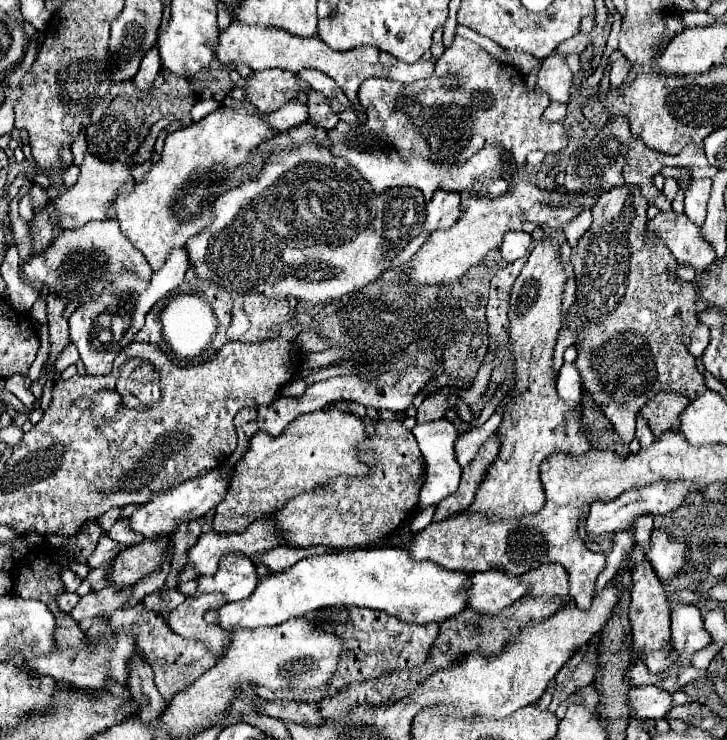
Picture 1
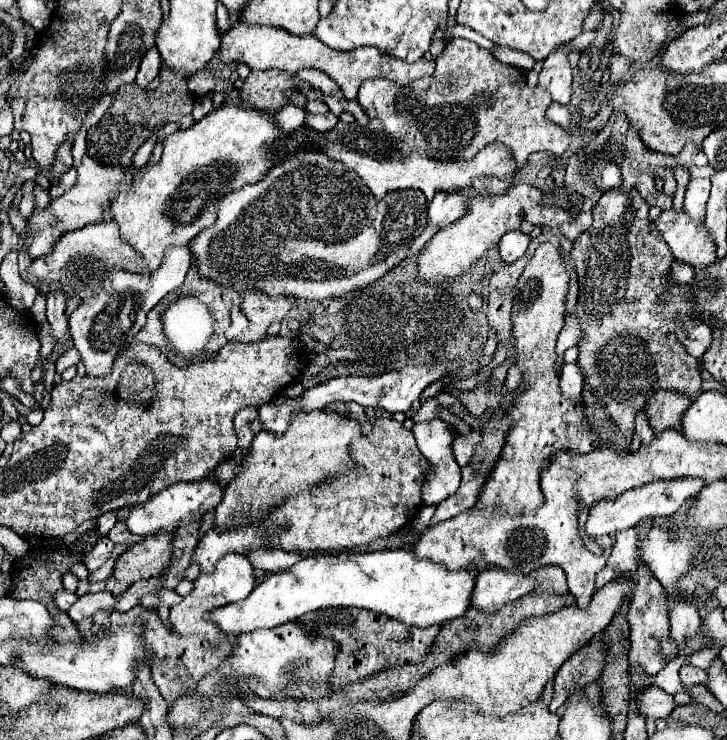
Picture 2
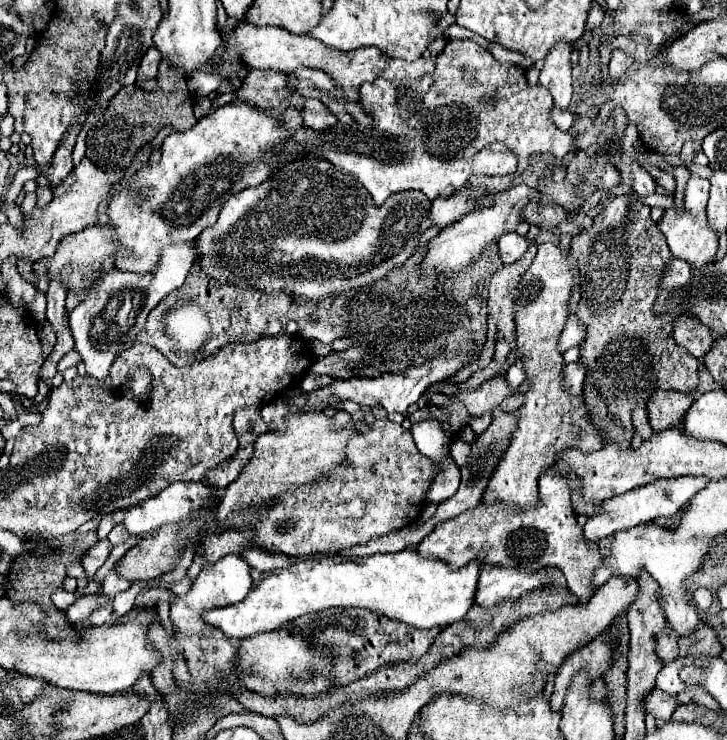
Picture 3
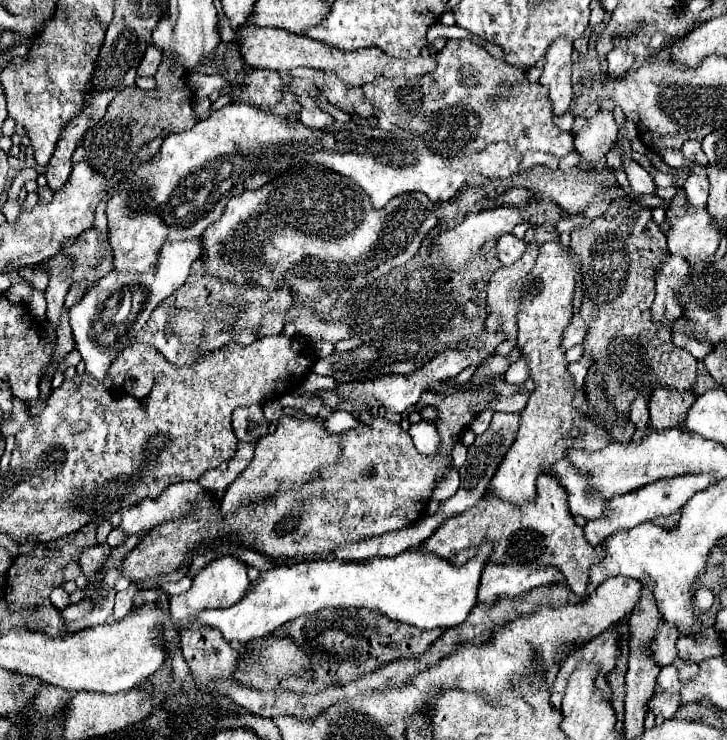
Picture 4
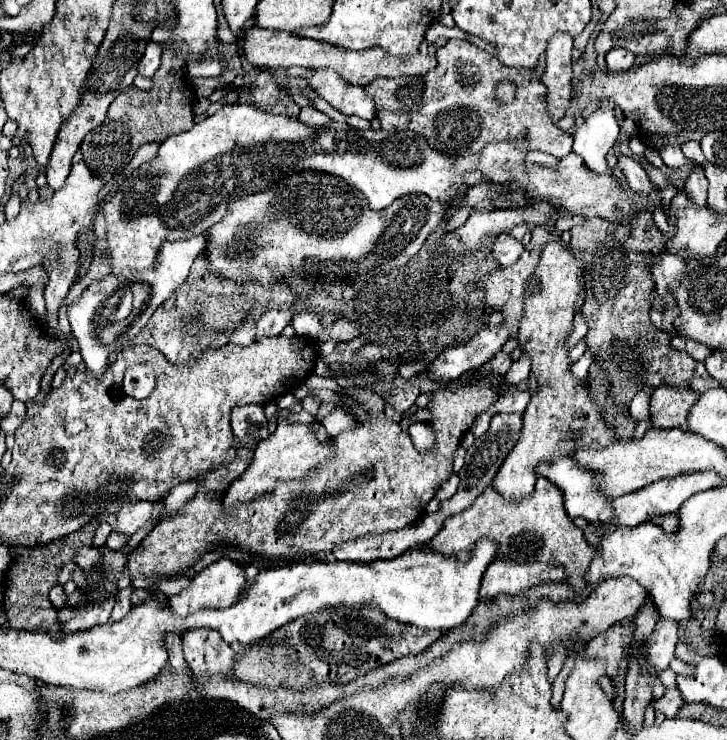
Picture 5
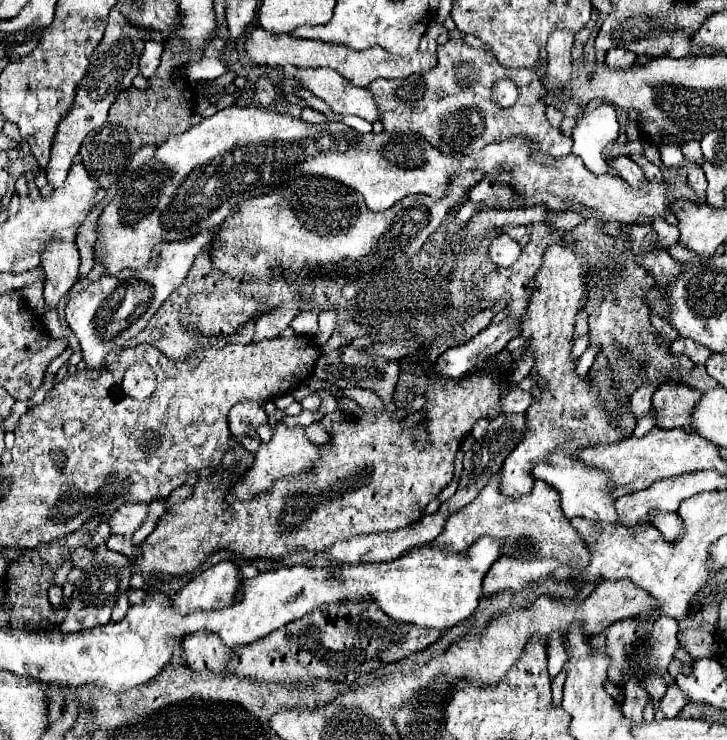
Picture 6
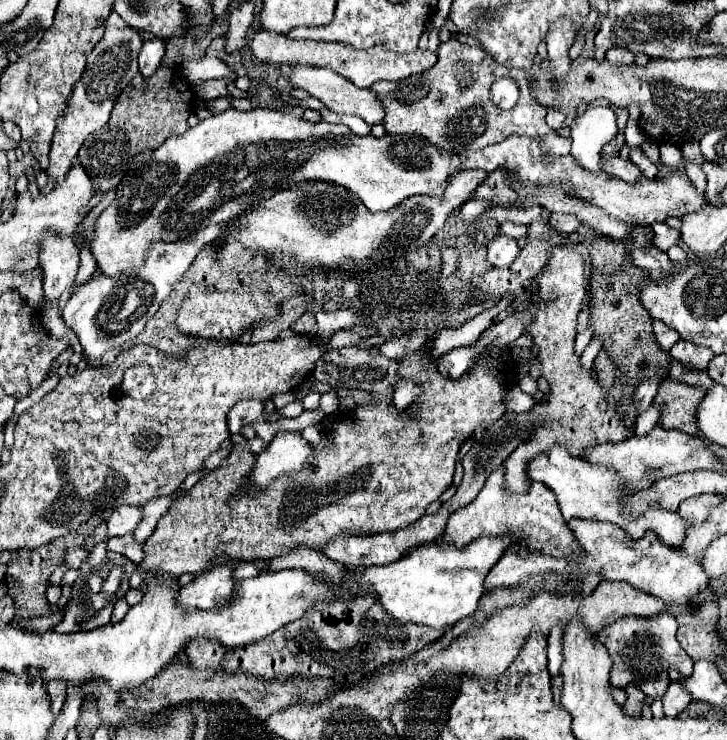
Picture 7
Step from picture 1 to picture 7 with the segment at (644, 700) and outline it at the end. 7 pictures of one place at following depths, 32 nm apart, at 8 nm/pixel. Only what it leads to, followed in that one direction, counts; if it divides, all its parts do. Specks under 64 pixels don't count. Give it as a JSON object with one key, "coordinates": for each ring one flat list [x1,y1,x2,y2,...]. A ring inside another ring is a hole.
{"coordinates":[[672,682,668,686,668,692,662,698,662,708,668,718,676,718,690,702,692,702,692,696,678,682]]}

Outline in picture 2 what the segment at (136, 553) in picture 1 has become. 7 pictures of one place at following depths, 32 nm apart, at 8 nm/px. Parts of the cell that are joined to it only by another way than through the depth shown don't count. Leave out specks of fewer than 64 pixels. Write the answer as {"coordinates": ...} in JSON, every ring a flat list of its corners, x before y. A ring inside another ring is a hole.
{"coordinates":[[162,530,154,536,146,536,142,542,130,546,118,556,114,564,114,578,134,584,158,576,172,562,174,530]]}

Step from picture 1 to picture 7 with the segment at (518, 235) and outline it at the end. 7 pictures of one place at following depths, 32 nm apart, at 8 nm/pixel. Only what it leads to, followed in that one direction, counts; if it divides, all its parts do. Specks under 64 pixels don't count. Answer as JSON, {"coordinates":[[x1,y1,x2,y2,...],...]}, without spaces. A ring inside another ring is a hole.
{"coordinates":[[496,236,488,246,488,262,492,266,510,266,520,254,520,248,510,236]]}

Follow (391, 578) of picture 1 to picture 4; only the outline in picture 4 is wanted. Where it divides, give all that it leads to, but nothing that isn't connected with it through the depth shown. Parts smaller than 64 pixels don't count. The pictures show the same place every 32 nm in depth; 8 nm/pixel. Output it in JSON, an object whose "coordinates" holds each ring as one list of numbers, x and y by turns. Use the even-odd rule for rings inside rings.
{"coordinates":[[482,544,478,554,458,568,444,558,432,554,424,556,418,550,406,550,398,556,376,556,370,560,300,560,290,566,262,572,260,580,250,586,238,604,222,610,206,610,198,614,198,620,206,626,218,628,228,642,236,640,240,644,272,634,276,628,298,616,314,614,332,606,380,610,390,620,420,630,446,630,462,624,476,604,480,574,488,562,486,556,490,556,490,550,490,544]]}

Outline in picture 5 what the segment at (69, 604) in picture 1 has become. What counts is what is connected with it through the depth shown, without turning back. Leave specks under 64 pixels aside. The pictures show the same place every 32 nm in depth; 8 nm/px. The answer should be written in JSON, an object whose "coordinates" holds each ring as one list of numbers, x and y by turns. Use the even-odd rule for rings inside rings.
{"coordinates":[[54,586,52,590,50,590,50,602,54,604,54,608,64,608,66,606,66,600,68,600,68,596,64,594,64,588,62,586]]}

